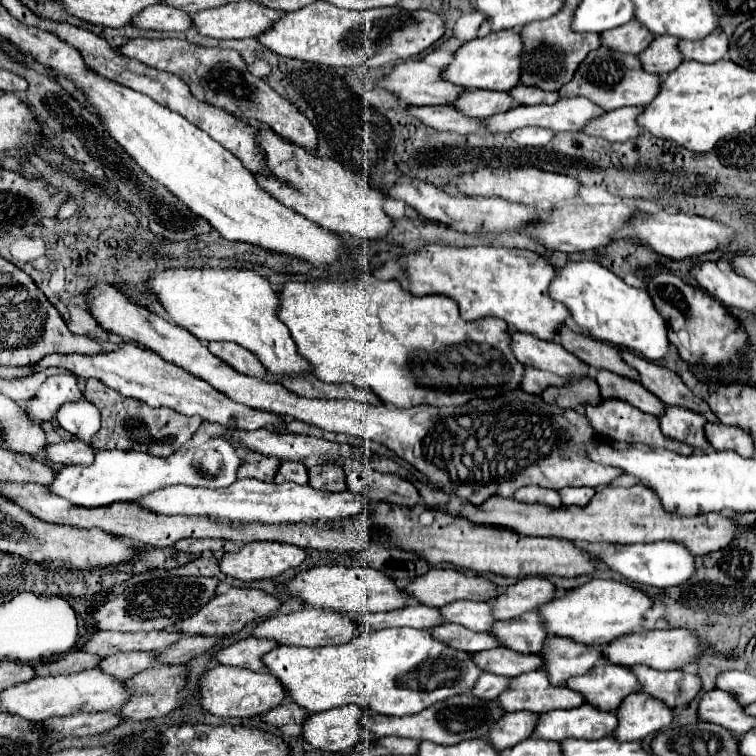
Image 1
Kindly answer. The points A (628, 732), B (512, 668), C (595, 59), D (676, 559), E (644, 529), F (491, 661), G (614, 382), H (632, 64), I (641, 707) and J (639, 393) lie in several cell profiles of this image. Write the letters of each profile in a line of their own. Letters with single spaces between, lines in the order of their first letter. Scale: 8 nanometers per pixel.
A I
B F
C H
D
E
G J

